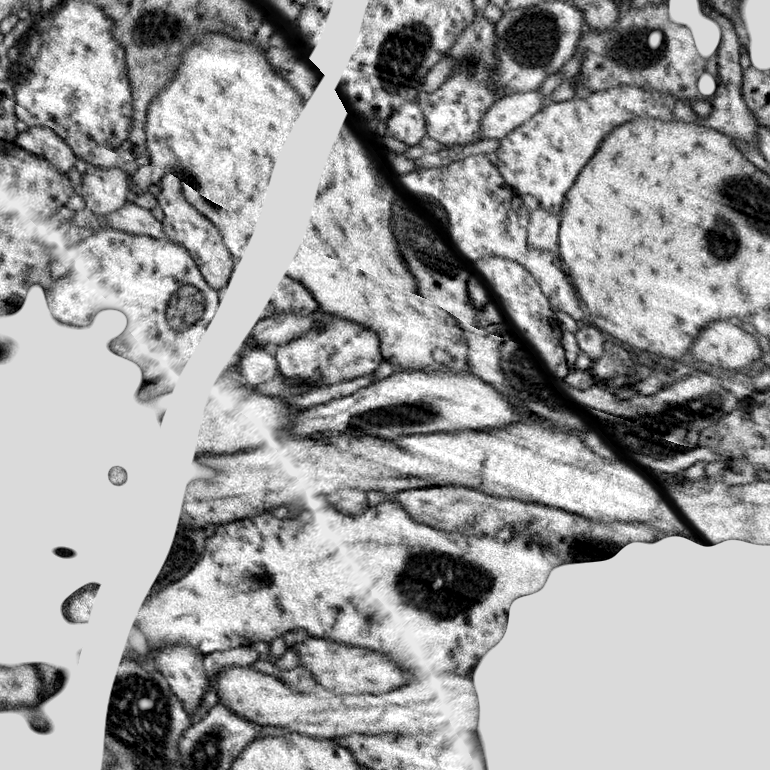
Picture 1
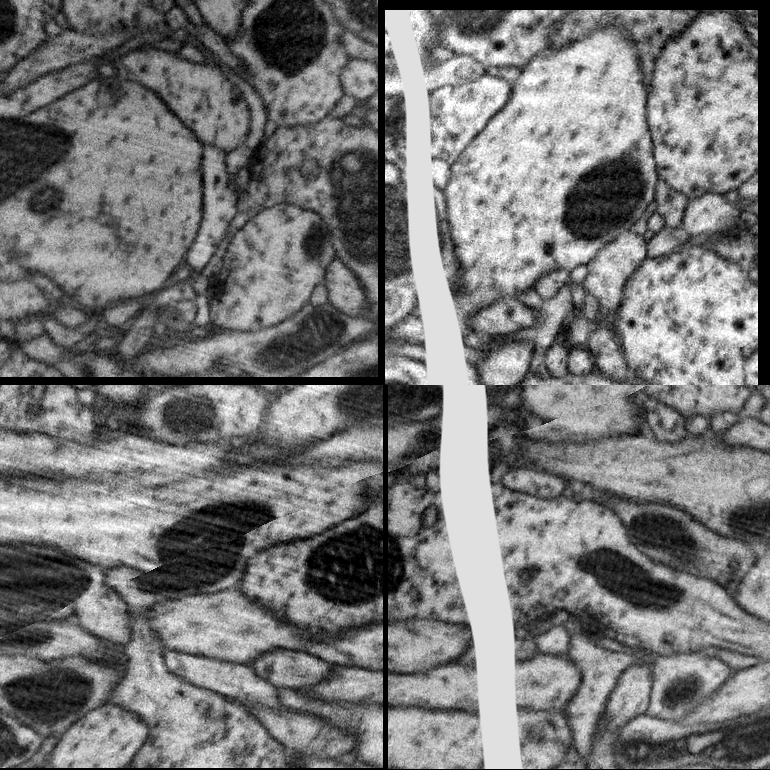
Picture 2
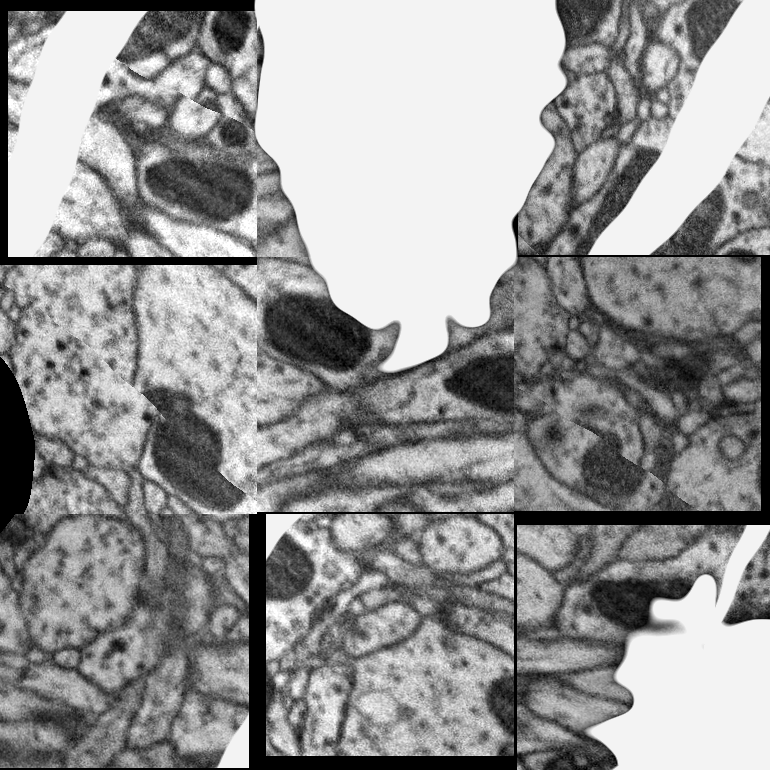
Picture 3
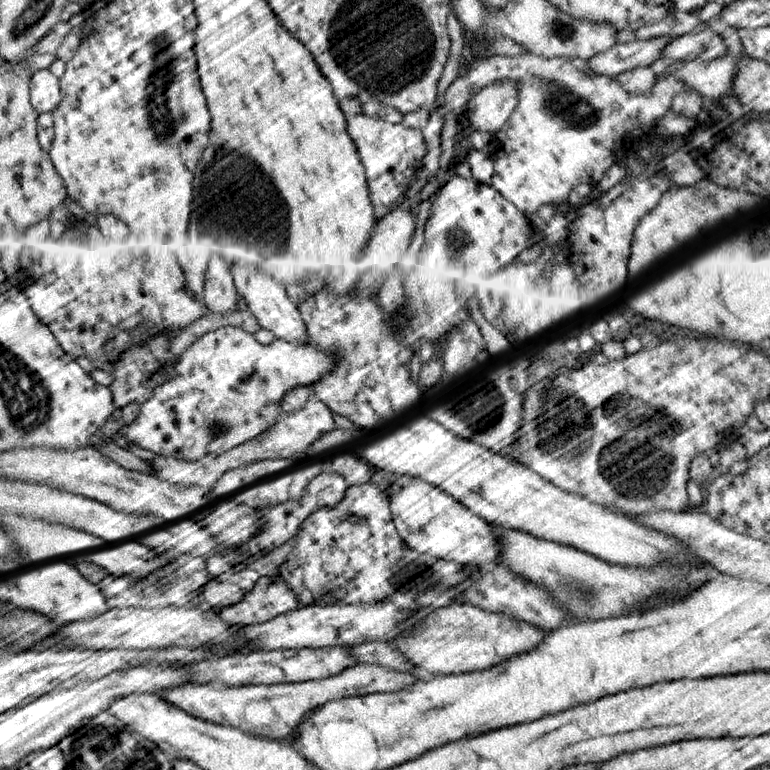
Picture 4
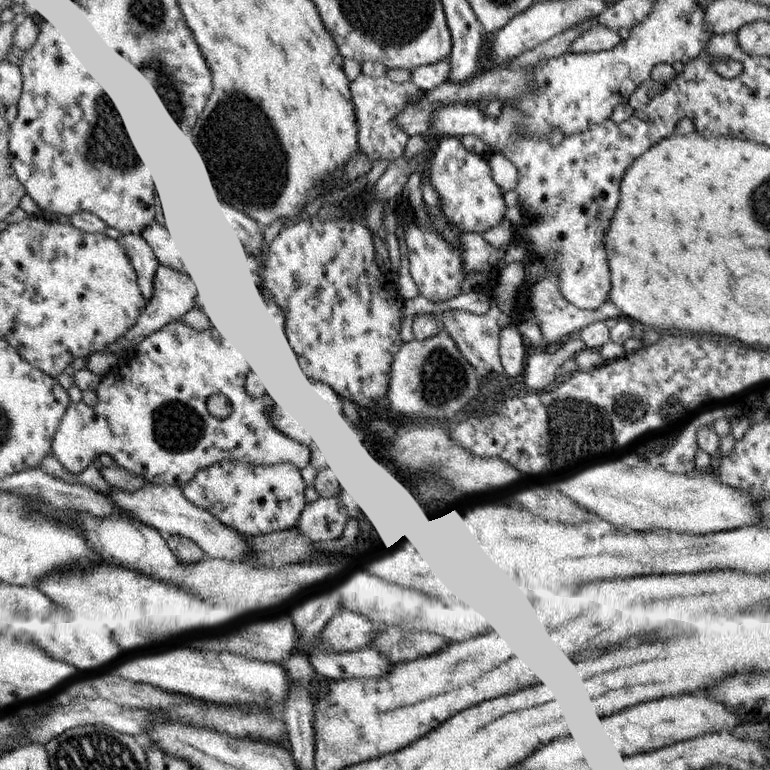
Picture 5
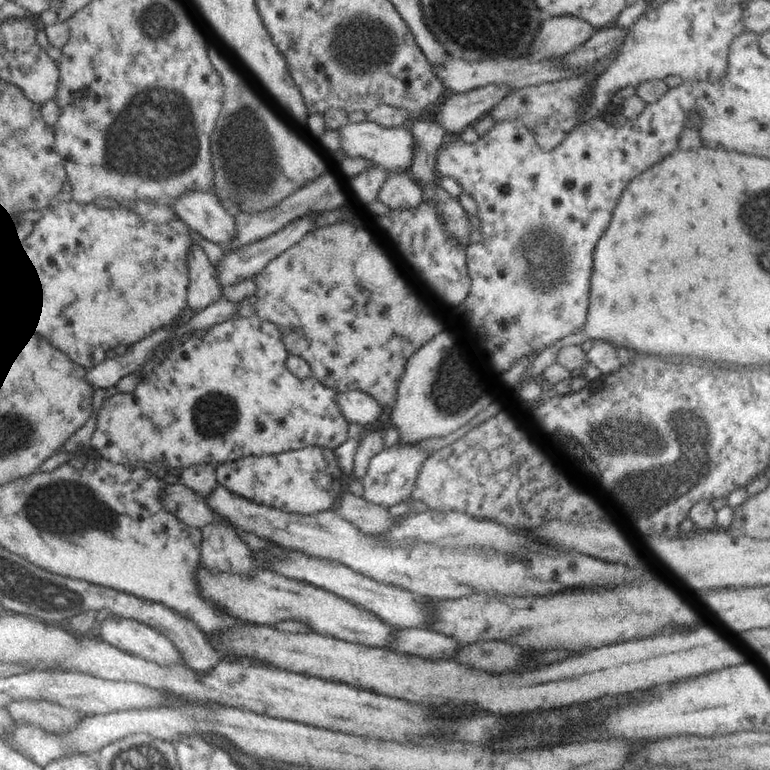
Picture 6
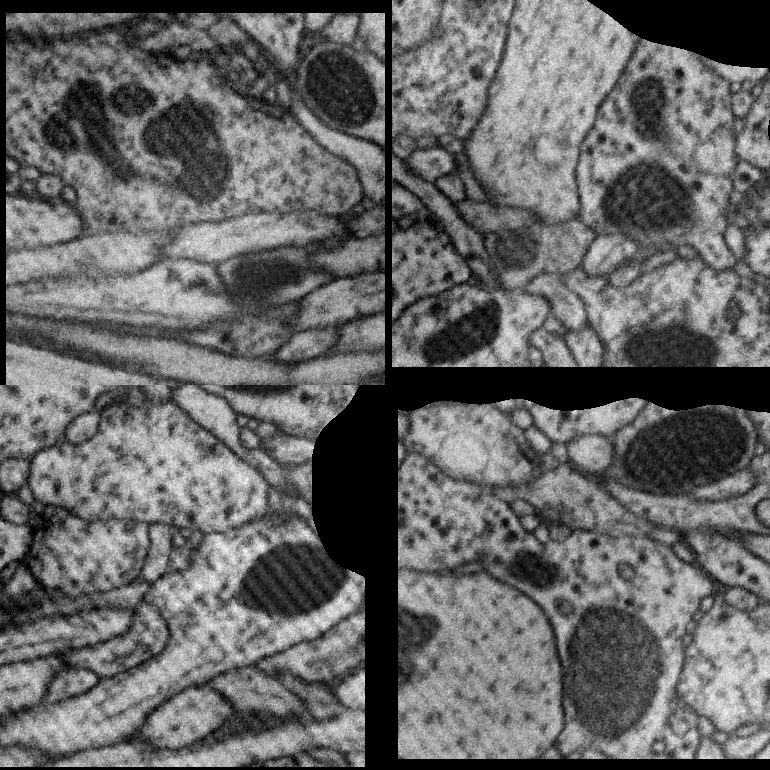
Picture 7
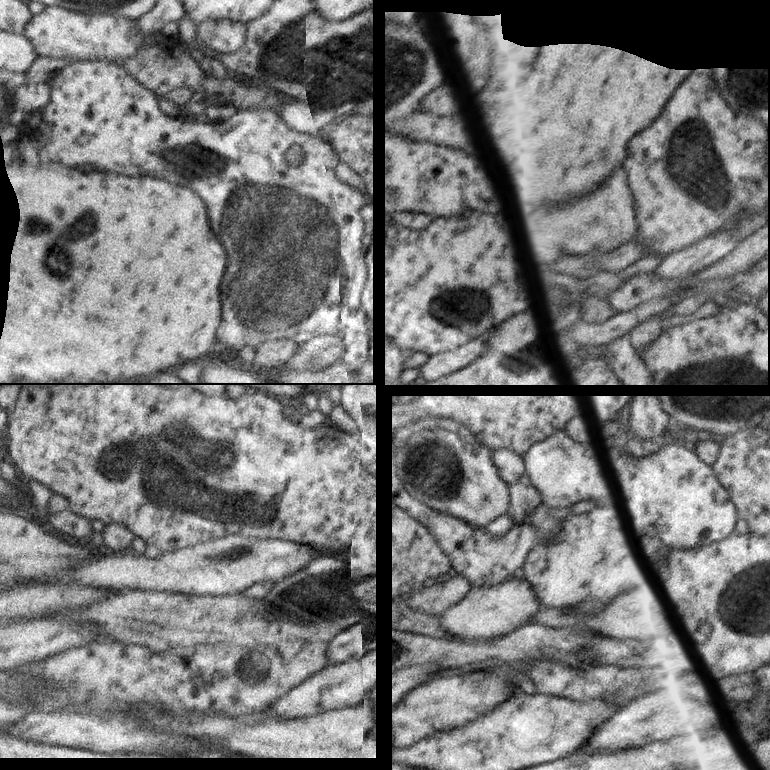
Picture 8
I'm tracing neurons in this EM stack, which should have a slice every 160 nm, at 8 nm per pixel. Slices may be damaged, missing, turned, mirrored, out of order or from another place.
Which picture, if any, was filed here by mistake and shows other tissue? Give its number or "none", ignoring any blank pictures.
none

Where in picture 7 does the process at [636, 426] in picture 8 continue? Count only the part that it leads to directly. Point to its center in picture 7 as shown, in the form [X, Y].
[587, 348]

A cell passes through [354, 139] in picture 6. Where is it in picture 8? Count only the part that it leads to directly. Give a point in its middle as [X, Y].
[597, 224]

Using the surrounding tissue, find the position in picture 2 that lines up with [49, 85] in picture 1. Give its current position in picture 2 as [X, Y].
[745, 116]

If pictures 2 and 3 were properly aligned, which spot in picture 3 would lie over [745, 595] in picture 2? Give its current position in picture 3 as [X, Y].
[539, 592]

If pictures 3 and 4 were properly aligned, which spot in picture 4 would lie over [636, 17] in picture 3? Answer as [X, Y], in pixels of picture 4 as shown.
[453, 71]

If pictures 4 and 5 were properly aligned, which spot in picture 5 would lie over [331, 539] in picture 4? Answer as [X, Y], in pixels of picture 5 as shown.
[316, 571]

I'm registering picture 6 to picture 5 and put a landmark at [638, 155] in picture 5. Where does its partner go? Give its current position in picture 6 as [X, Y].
[632, 170]

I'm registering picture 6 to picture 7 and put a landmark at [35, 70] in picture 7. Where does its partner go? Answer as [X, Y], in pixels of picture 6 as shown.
[728, 404]

